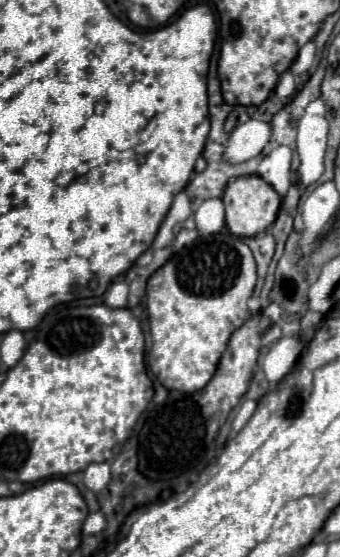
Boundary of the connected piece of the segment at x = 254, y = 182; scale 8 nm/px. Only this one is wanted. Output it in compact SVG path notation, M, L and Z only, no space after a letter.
M256 174L240 176L232 182L228 182L222 200L226 206L226 228L234 236L256 236L258 232L266 230L276 220L280 204L282 204L278 192L264 178L260 178Z

